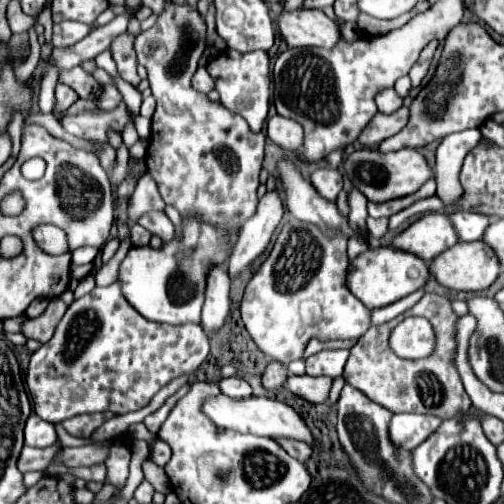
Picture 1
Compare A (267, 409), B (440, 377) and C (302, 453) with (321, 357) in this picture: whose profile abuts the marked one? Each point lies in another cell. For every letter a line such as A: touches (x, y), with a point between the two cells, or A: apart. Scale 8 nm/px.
A: apart
B: touches (345, 363)
C: apart

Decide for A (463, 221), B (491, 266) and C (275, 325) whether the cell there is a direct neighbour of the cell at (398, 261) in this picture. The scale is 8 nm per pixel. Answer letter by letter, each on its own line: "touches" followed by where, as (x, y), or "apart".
A: apart
B: touches (430, 271)
C: touches (350, 290)

